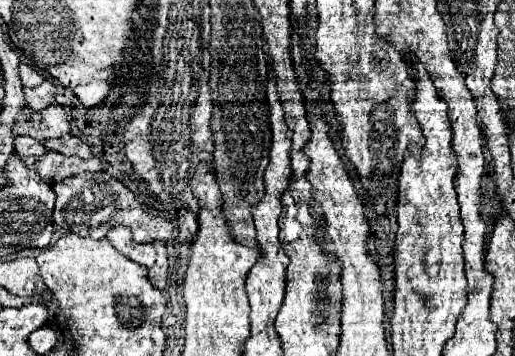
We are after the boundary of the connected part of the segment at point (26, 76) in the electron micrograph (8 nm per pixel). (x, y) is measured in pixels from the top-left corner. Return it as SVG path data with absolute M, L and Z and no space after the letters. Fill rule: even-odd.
M19 64L19 76L21 76L23 86L29 86L29 88L39 86L45 80L45 76L39 74L35 66L29 66L29 64Z

